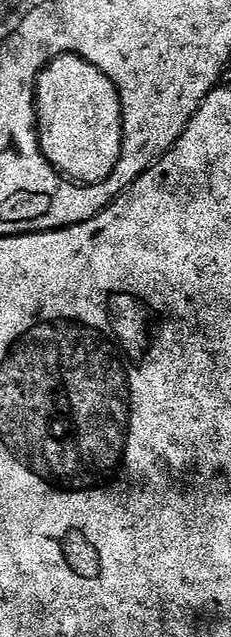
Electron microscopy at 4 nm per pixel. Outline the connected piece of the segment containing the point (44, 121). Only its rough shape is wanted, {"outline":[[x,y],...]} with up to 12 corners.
{"outline":[[74,54],[38,76],[42,154],[77,184],[122,150],[115,85]]}

